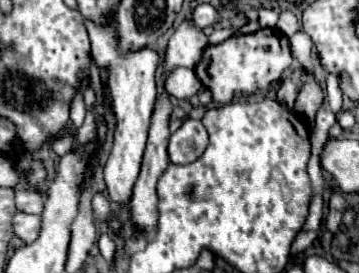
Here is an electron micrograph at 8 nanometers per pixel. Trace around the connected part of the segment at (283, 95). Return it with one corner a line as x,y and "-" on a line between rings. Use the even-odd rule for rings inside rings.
283,80
279,92
277,92
277,100
285,106
285,108
293,108
295,98
297,98
297,88
299,88
299,80

